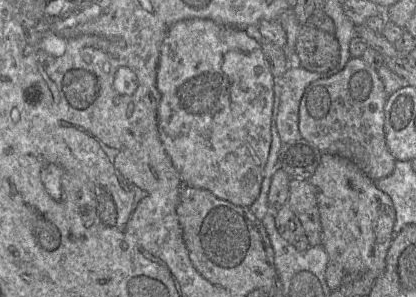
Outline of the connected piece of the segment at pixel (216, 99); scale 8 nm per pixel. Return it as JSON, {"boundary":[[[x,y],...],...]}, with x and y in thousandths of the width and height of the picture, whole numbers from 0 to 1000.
{"boundary":[[[447,64],[425,71],[406,94],[389,141],[375,276],[385,313],[380,357],[382,461],[445,626],[498,636],[519,663],[546,673],[563,690],[601,697],[625,653],[635,596],[635,562],[644,535],[654,475],[651,394],[659,347],[659,256],[644,226],[627,148],[587,98],[531,84],[505,64]]]}

